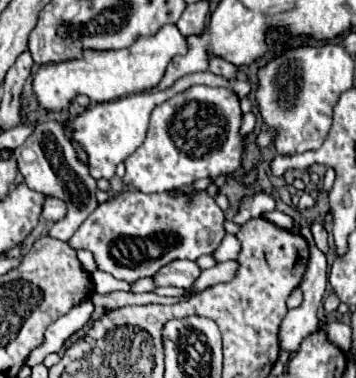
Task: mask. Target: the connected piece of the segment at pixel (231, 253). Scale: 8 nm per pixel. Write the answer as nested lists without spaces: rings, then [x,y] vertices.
[[[226,235],[224,241],[220,243],[220,247],[216,249],[214,257],[216,261],[228,261],[228,259],[236,259],[238,257],[238,251],[242,249],[242,245],[238,243],[238,237],[236,235]]]

